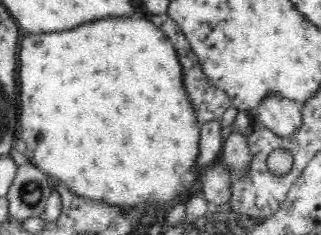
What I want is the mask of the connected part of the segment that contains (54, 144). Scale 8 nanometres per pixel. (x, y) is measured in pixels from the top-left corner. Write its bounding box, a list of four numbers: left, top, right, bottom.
[17,16,201,218]

